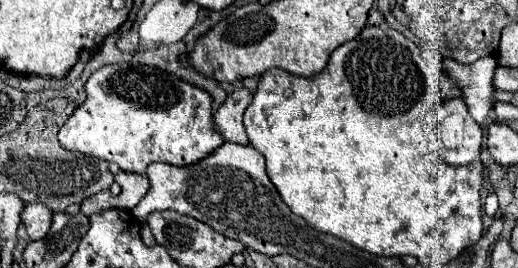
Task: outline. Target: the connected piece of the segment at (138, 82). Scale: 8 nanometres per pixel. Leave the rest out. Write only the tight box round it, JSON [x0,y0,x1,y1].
[59,62,225,174]

